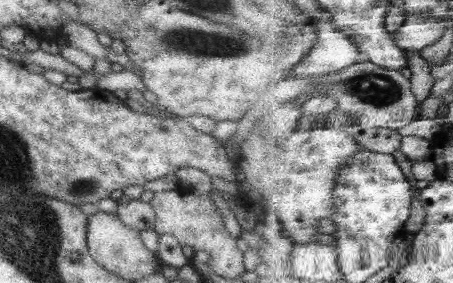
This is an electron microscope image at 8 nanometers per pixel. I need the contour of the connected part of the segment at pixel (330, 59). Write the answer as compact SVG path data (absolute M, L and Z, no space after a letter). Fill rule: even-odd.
M318 17L315 21L318 25L317 43L308 56L294 67L291 77L306 80L329 75L364 60L364 56L346 33L336 29L324 17Z

